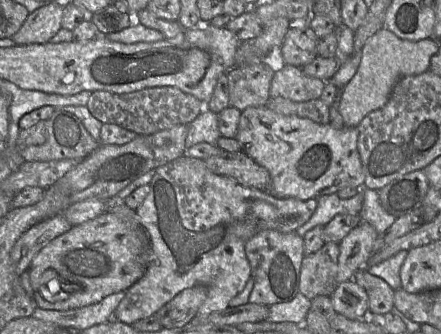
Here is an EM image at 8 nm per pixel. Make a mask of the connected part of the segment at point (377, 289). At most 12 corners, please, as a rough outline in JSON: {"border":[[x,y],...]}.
{"border":[[368,268],[353,279],[366,291],[369,317],[381,318],[394,308],[394,292]]}

